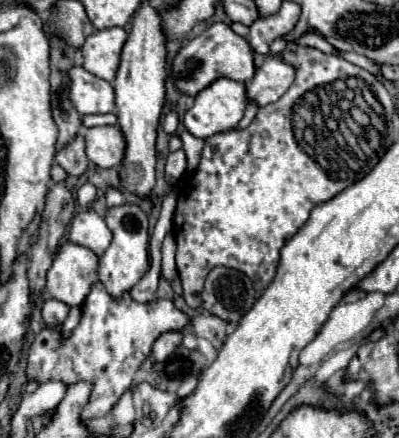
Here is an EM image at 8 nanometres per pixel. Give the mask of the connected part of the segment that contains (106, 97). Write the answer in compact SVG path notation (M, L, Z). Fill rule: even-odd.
M84 67L70 69L70 99L82 115L114 111L114 87Z

